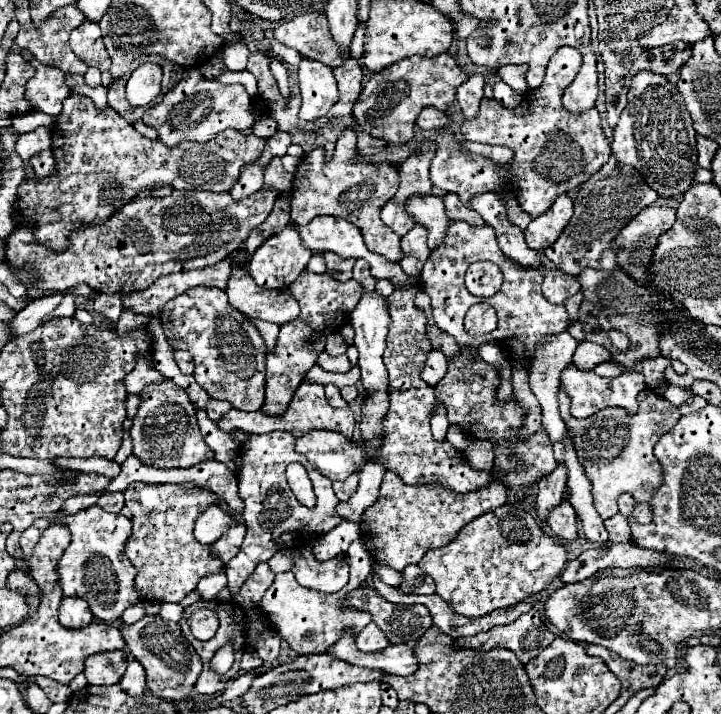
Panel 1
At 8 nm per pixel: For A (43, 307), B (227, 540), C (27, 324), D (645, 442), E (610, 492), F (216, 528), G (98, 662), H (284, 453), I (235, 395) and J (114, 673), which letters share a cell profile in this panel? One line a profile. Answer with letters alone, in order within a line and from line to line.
A C
B
D E
F
G J
H
I

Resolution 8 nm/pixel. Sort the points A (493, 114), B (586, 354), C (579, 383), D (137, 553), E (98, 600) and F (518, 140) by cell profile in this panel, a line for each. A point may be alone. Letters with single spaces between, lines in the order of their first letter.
A F
B
C
D
E

